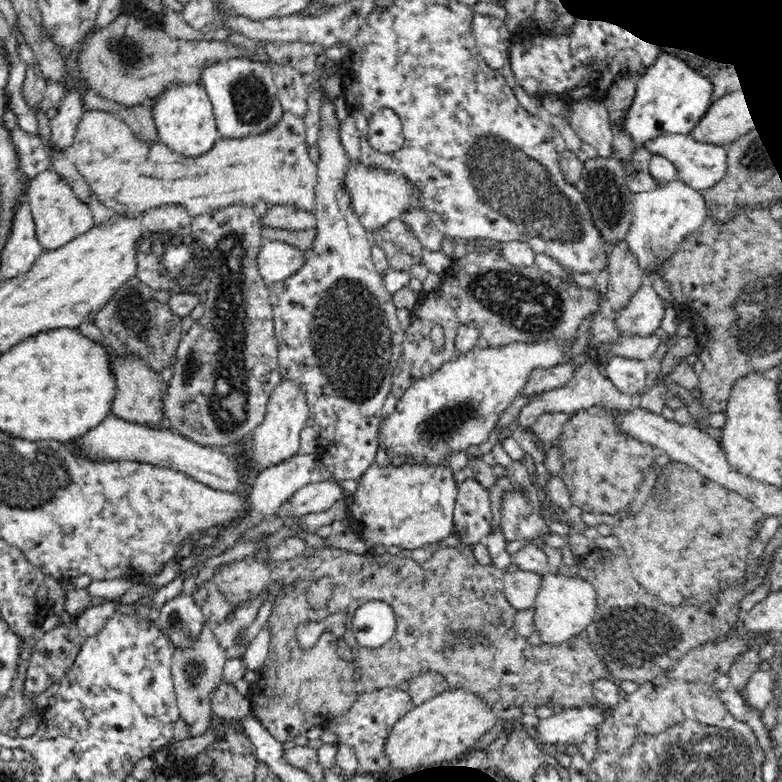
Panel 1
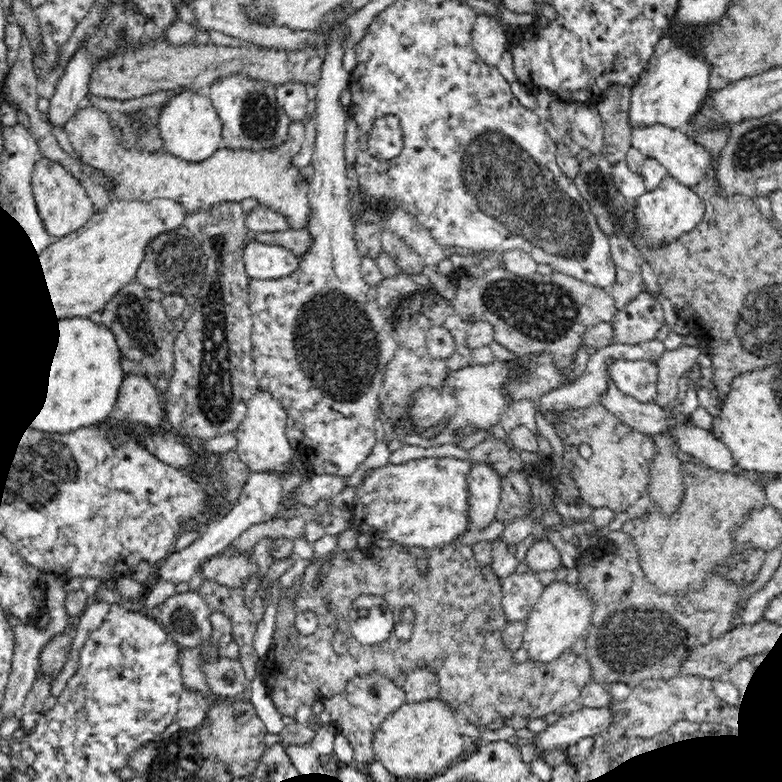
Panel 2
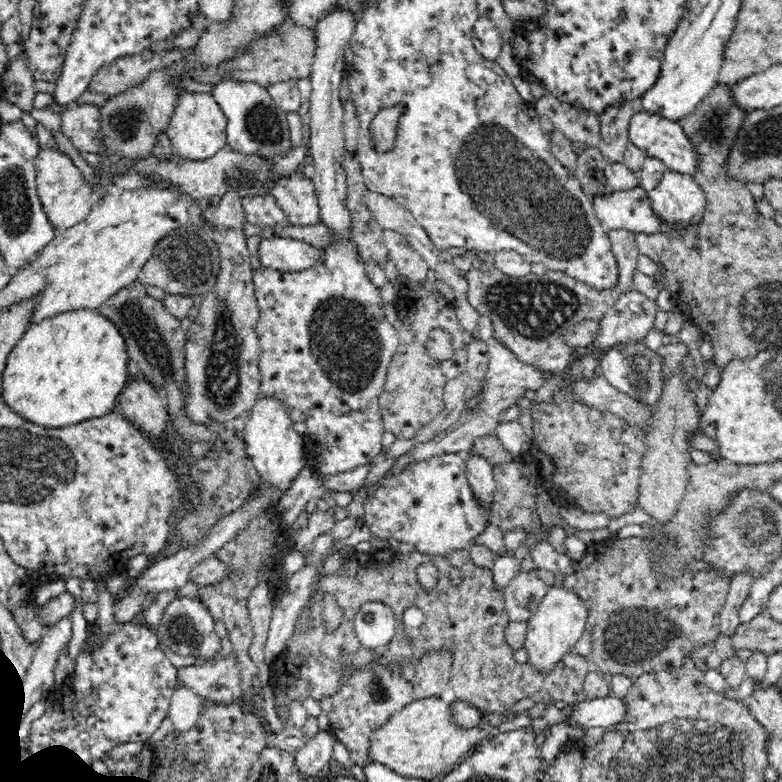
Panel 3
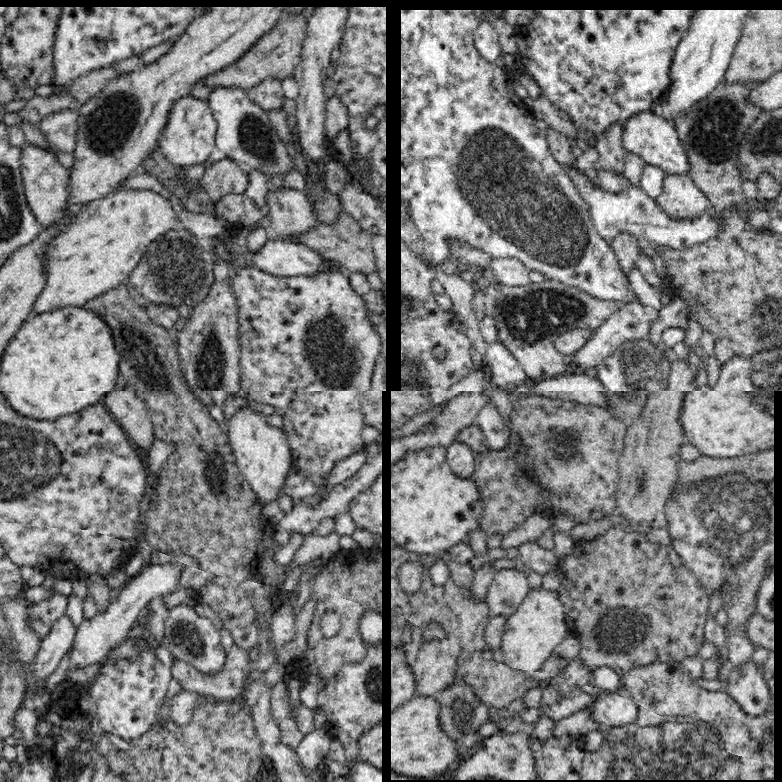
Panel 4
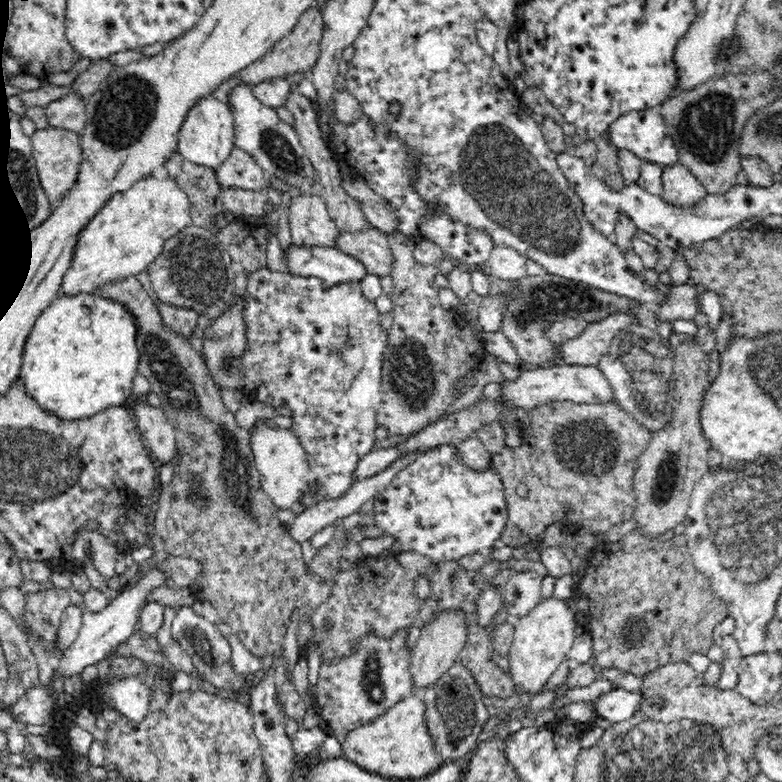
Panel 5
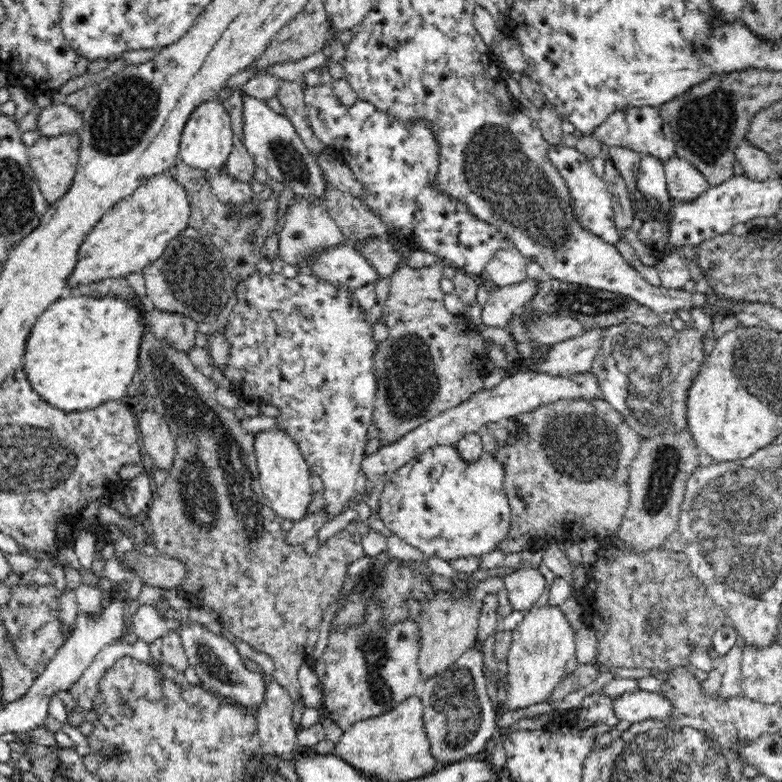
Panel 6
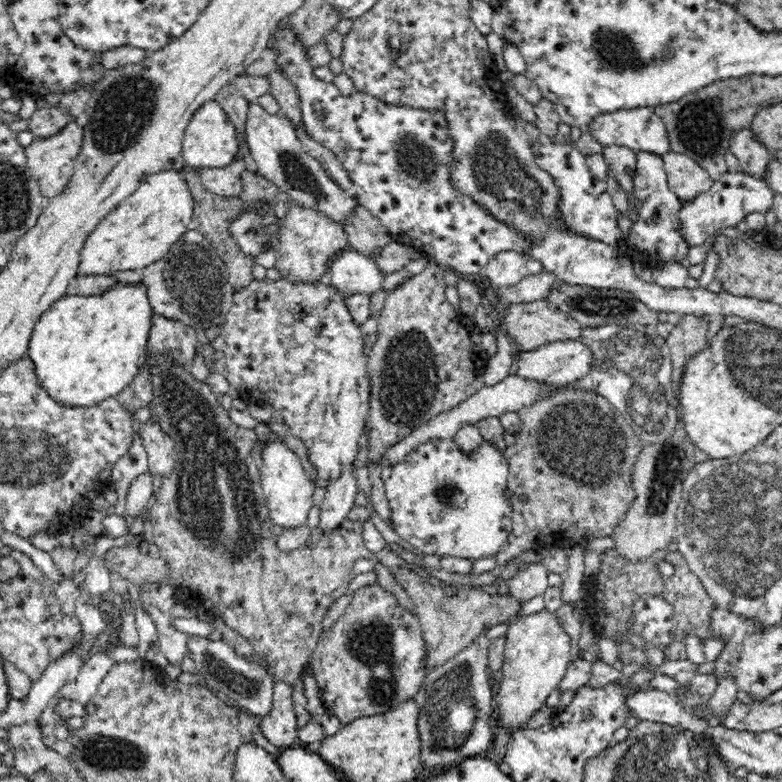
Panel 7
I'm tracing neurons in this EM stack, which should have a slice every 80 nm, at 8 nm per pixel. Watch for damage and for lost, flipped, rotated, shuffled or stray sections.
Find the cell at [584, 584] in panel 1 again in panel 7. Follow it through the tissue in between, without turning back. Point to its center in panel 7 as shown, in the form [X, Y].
[538, 653]

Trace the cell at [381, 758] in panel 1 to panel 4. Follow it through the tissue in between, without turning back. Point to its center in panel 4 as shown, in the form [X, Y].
[363, 693]

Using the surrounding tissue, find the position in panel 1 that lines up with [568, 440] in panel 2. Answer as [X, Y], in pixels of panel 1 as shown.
[553, 446]

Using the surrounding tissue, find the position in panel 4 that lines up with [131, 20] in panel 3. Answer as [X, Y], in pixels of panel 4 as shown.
[118, 24]

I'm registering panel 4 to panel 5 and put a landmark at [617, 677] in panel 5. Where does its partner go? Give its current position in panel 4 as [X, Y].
[607, 675]

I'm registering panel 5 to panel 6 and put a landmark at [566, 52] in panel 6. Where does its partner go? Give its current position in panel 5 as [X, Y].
[565, 57]

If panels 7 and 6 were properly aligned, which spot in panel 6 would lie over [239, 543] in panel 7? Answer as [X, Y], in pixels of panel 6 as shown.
[239, 543]

